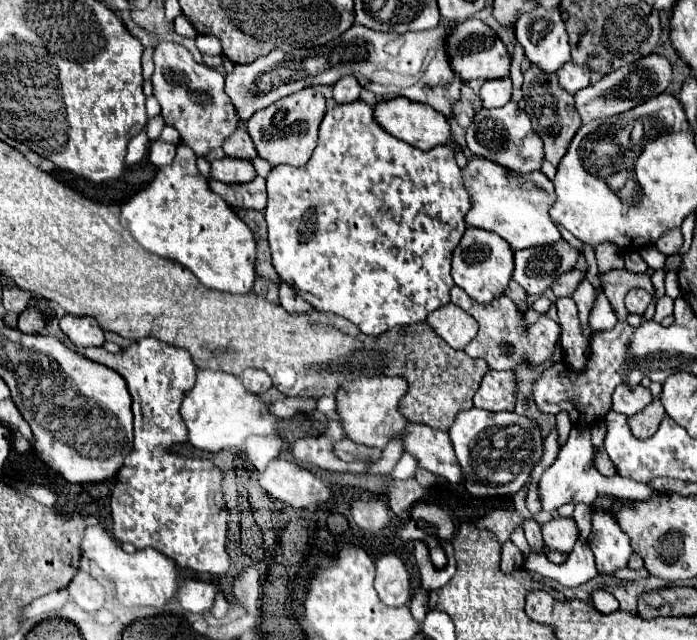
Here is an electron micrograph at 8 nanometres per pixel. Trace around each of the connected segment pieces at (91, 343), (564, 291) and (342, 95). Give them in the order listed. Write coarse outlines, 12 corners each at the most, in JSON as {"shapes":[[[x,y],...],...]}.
{"shapes":[[[66,315],[60,327],[76,347],[102,347],[94,317]],[[566,271],[552,285],[556,297],[570,297],[584,271]],[[342,77],[332,87],[336,103],[356,101],[360,83],[356,77]]]}

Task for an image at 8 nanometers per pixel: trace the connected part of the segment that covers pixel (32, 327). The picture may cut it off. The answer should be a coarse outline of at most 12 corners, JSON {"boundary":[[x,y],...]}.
{"boundary":[[28,307],[18,317],[18,329],[36,333],[46,327],[46,315]]}

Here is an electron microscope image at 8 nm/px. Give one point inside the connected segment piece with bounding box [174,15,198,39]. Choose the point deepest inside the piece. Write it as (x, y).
(181, 26)

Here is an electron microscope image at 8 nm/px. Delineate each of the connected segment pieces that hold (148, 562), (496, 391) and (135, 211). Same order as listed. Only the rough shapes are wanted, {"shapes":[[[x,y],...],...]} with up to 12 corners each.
{"shapes":[[[100,523],[82,555],[116,587],[124,607],[164,607],[178,569],[150,547],[124,553]],[[488,371],[474,407],[514,411],[512,371]],[[178,145],[122,207],[148,253],[252,291],[256,239]]]}

